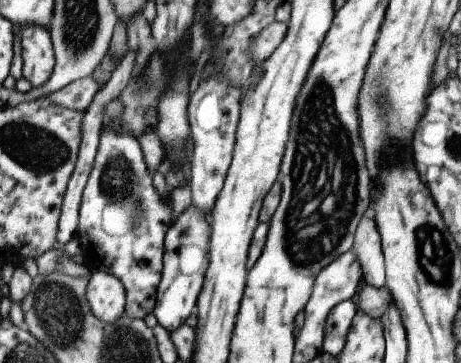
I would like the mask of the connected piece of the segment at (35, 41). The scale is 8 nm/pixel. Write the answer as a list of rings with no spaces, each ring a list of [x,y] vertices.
[[[36,25],[20,28],[22,78],[30,82],[30,86],[42,86],[50,76],[55,63],[49,31]]]

